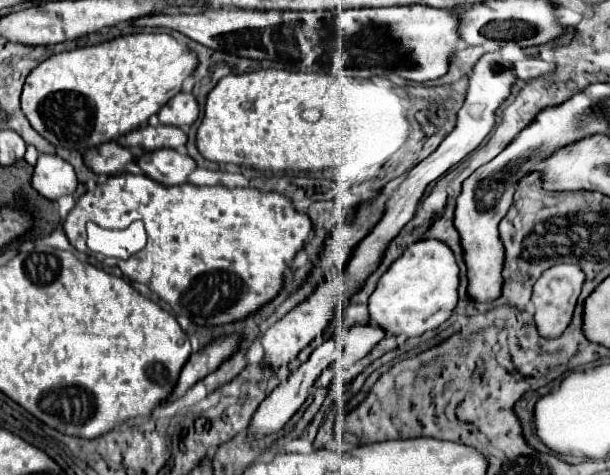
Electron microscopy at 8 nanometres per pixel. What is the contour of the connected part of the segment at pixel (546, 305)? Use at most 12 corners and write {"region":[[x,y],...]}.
{"region":[[573,265],[545,271],[533,287],[543,339],[567,329],[585,273]]}

